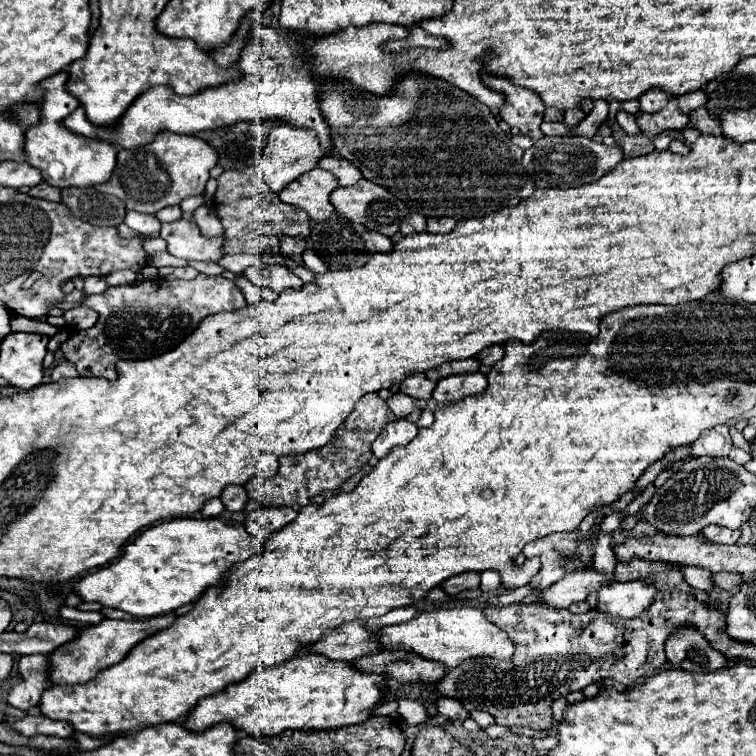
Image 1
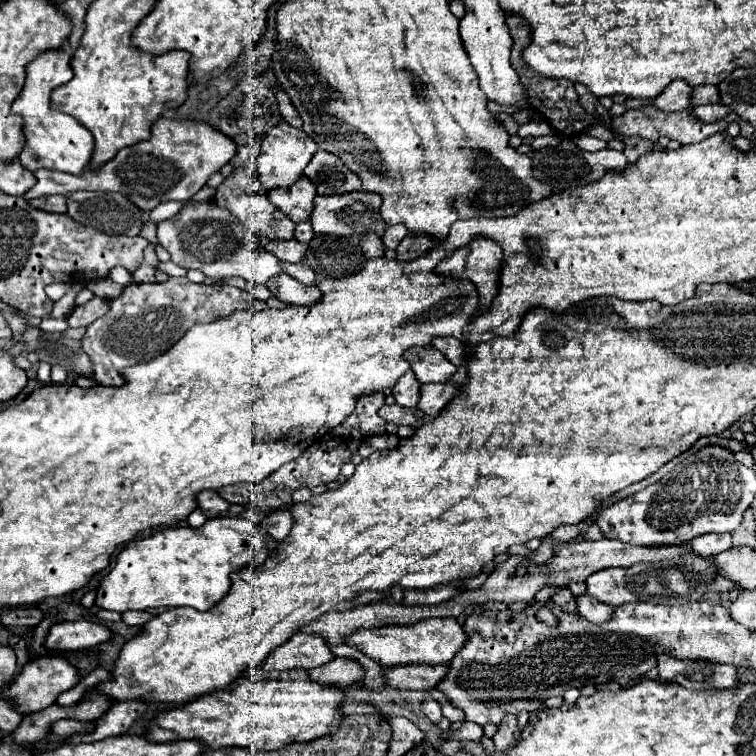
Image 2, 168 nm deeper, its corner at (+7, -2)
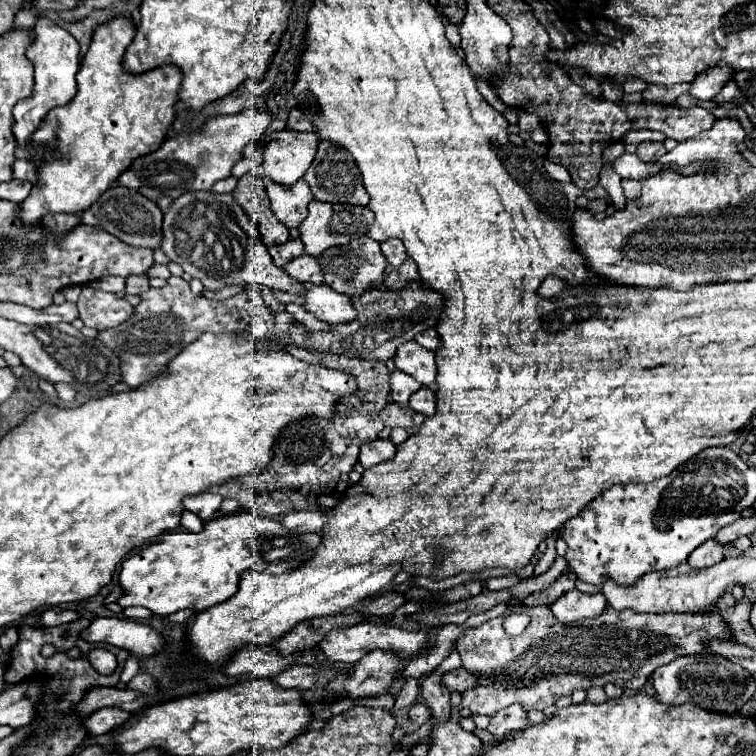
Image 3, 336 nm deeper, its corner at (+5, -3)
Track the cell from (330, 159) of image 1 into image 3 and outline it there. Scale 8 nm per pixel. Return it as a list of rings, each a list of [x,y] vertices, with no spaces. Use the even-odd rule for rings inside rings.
[[[321,139],[319,151],[315,155],[315,163],[311,163],[303,179],[309,183],[317,201],[349,203],[349,205],[363,205],[363,207],[369,203],[369,195],[363,187],[363,179],[359,175],[359,167],[355,159],[351,159],[351,153],[343,151],[343,147],[335,143],[327,143],[327,139]]]

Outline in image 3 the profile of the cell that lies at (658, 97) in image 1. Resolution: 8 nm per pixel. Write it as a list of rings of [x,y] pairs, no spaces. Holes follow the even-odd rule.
[[[709,67],[695,77],[689,93],[701,101],[709,101],[723,89],[727,81],[733,79],[733,75],[735,71],[731,71],[731,67]]]

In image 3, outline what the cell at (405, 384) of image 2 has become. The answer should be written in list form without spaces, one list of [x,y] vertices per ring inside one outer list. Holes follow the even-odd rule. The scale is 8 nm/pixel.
[[[395,369],[389,377],[389,389],[391,389],[391,397],[395,403],[399,405],[407,405],[409,397],[421,387],[419,381],[415,381],[411,375]]]

